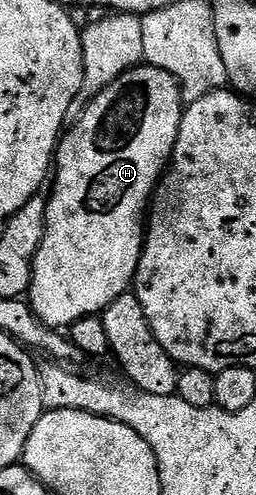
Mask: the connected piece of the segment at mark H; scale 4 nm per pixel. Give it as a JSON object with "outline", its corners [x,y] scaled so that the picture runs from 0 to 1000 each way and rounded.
{"outline":[[[539,131],[504,143],[484,143],[465,156],[449,156],[402,188],[387,188],[348,206],[324,236],[309,236],[301,248],[281,251],[242,271],[234,289],[223,291],[215,315],[215,352],[199,362],[207,388],[184,394],[184,430],[176,432],[176,477],[145,505],[145,517],[129,529],[129,566],[113,572],[105,610],[129,622],[129,630],[160,642],[160,651],[211,665],[266,665],[324,640],[344,636],[391,636],[465,600],[484,588],[523,578],[535,560],[535,537],[551,525],[551,507],[566,499],[566,471],[574,465],[574,428],[590,418],[590,404],[617,370],[629,368],[672,319],[676,303],[699,277],[707,259],[707,234],[715,230],[715,194],[707,174],[660,147],[617,135]]]}

